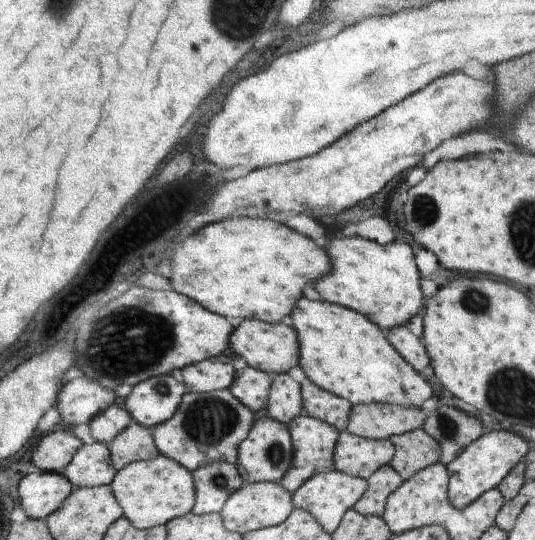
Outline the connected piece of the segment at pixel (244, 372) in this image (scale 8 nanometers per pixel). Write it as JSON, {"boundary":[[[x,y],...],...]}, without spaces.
{"boundary":[[[246,366],[236,373],[229,391],[251,411],[258,412],[267,406],[272,386],[268,373]]]}

